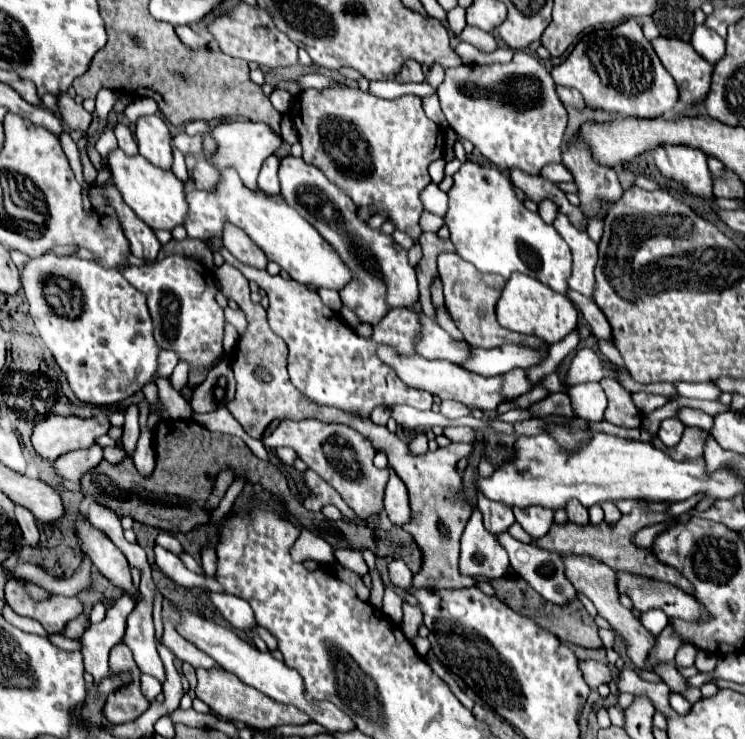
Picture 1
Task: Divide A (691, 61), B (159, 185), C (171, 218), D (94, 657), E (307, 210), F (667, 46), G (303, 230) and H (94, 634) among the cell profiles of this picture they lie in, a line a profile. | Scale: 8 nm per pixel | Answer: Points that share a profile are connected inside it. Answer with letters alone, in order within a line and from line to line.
A F
B C
D H
E
G

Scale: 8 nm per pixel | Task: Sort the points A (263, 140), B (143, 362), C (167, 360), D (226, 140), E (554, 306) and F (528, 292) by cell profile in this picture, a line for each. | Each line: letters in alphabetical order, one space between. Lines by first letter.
A D
B
C
E F

